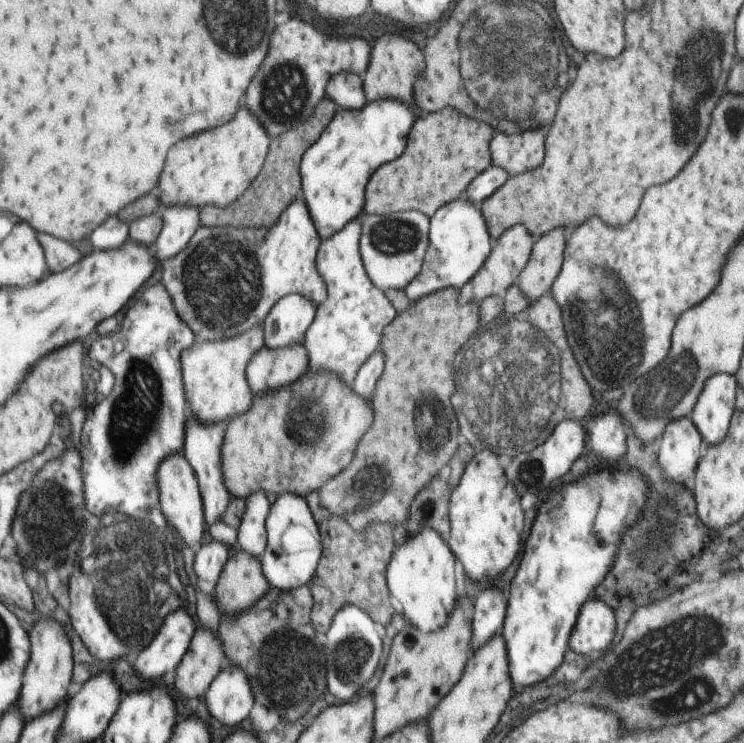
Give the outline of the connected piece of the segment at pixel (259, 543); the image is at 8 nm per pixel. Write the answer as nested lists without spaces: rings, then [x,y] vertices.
[[[258,490],[247,496],[239,526],[236,528],[236,548],[259,558],[265,550],[265,527],[269,502],[265,492]]]

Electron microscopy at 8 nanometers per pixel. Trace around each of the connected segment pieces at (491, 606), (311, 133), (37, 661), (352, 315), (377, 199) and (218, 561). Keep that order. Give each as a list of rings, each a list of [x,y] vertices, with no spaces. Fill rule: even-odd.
[[[483,590],[473,602],[471,614],[471,649],[483,646],[493,634],[501,634],[506,601],[497,590]]]
[[[324,95],[323,100],[319,100],[319,108],[315,108],[315,116],[311,116],[311,120],[304,120],[297,128],[287,130],[287,132],[283,132],[283,135],[273,137],[262,170],[254,178],[250,187],[232,204],[223,209],[210,205],[203,207],[200,210],[201,226],[224,228],[229,225],[235,229],[238,227],[250,227],[251,229],[269,229],[273,227],[278,222],[277,218],[280,218],[279,214],[290,207],[291,202],[295,200],[295,196],[300,194],[299,174],[297,174],[299,158],[302,158],[311,144],[319,139],[333,115],[337,114],[339,110],[339,106]]]
[[[43,618],[32,625],[29,633],[32,657],[24,673],[22,695],[17,703],[27,723],[39,719],[47,712],[55,711],[68,700],[75,689],[74,648],[65,628],[53,618]]]
[[[360,215],[342,229],[332,235],[329,239],[323,239],[322,245],[318,251],[317,272],[322,278],[322,282],[326,286],[326,300],[316,307],[313,321],[304,333],[302,346],[307,351],[307,361],[311,372],[319,372],[319,370],[329,370],[329,373],[337,374],[339,380],[343,380],[343,384],[353,382],[357,370],[361,364],[369,358],[373,351],[380,346],[382,329],[393,321],[395,310],[389,304],[389,300],[385,298],[385,294],[371,284],[365,275],[360,255],[358,252],[358,239],[360,236]]]
[[[446,107],[440,112],[435,112],[431,114],[422,114],[415,121],[413,127],[411,127],[411,136],[407,136],[407,152],[403,152],[403,156],[395,158],[393,162],[386,162],[383,165],[383,168],[379,168],[379,172],[375,172],[375,176],[371,177],[371,184],[366,184],[367,186],[367,215],[389,215],[391,212],[401,212],[401,210],[417,210],[418,212],[423,212],[423,215],[427,218],[437,212],[439,207],[443,207],[443,204],[455,200],[455,198],[460,198],[463,196],[466,188],[471,183],[471,180],[474,180],[478,175],[481,175],[487,166],[490,165],[490,152],[489,152],[489,143],[493,138],[495,131],[491,129],[487,124],[476,122],[475,120],[466,118],[462,113]]]
[[[212,540],[195,551],[193,563],[193,570],[197,577],[195,585],[207,596],[213,595],[219,573],[231,552],[229,546],[223,546],[217,540]]]

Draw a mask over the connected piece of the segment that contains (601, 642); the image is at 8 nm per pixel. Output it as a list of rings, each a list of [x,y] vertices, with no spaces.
[[[593,596],[581,608],[570,646],[577,654],[603,652],[617,638],[614,611],[603,600]]]

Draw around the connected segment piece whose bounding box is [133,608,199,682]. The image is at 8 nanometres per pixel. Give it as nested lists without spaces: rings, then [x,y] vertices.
[[[182,608],[167,616],[153,642],[135,660],[135,674],[141,680],[157,682],[171,670],[176,670],[189,650],[197,628],[198,623],[195,630],[193,618]]]

